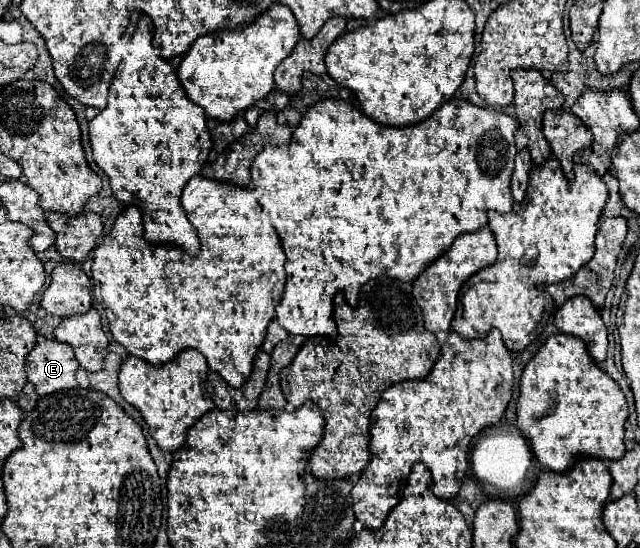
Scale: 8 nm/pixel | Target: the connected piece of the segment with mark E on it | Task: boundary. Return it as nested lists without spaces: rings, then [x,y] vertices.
[[[37,334],[37,344],[27,354],[25,372],[27,380],[35,384],[39,396],[65,388],[75,388],[77,368],[79,364],[75,360],[73,348],[57,340],[51,340],[43,334]]]

